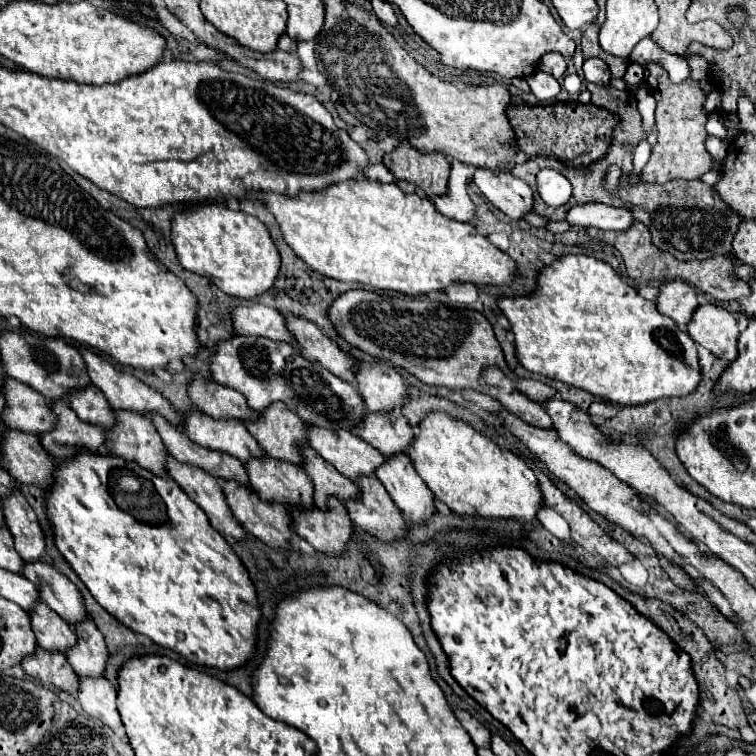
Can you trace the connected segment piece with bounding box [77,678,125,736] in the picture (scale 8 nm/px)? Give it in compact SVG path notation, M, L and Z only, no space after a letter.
M79 678L79 702L83 710L109 726L117 736L125 736L117 710L117 688L105 678Z

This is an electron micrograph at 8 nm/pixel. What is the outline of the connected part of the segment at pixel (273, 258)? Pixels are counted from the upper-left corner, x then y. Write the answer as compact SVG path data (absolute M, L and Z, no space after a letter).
M205 204L177 214L171 240L185 270L209 278L219 290L235 298L261 296L273 288L281 272L281 256L265 224L245 212L229 210L225 204Z

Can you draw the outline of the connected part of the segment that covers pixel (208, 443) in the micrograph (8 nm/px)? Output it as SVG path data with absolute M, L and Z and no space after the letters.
M191 412L185 418L185 434L199 446L225 452L241 462L265 458L265 450L249 434L243 422L217 422L207 414Z

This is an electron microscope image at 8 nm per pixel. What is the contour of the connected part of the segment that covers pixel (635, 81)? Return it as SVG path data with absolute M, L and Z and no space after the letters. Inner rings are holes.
M637 63L629 64L623 80L626 82L627 89L631 90L635 88L635 86L639 86L644 80L644 68ZM639 70L641 70L641 72L639 72Z

